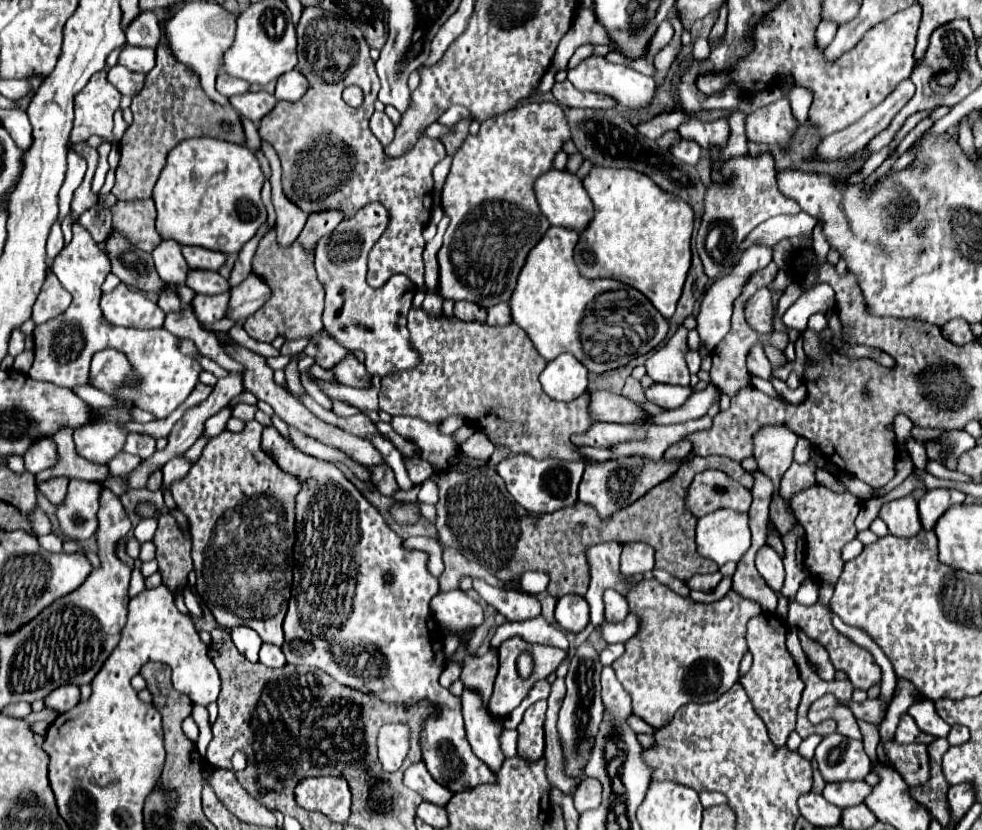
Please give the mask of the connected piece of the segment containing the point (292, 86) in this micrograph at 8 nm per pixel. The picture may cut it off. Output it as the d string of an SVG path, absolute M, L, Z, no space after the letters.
M293 68L293 70L289 70L289 74L283 74L277 80L275 98L293 102L293 100L299 100L305 92L307 92L307 80L297 68Z

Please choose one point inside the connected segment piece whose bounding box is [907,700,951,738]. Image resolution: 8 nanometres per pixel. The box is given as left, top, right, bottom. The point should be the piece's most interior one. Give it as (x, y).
(927, 719)

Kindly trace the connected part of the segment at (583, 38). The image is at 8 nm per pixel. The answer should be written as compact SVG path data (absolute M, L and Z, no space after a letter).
M591 8L581 10L579 18L573 22L569 34L565 34L565 38L561 38L553 66L557 70L565 70L573 52L583 44L611 44L605 28L595 20L595 14Z

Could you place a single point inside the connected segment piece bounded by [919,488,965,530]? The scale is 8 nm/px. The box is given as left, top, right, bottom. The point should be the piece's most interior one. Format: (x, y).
(935, 502)

